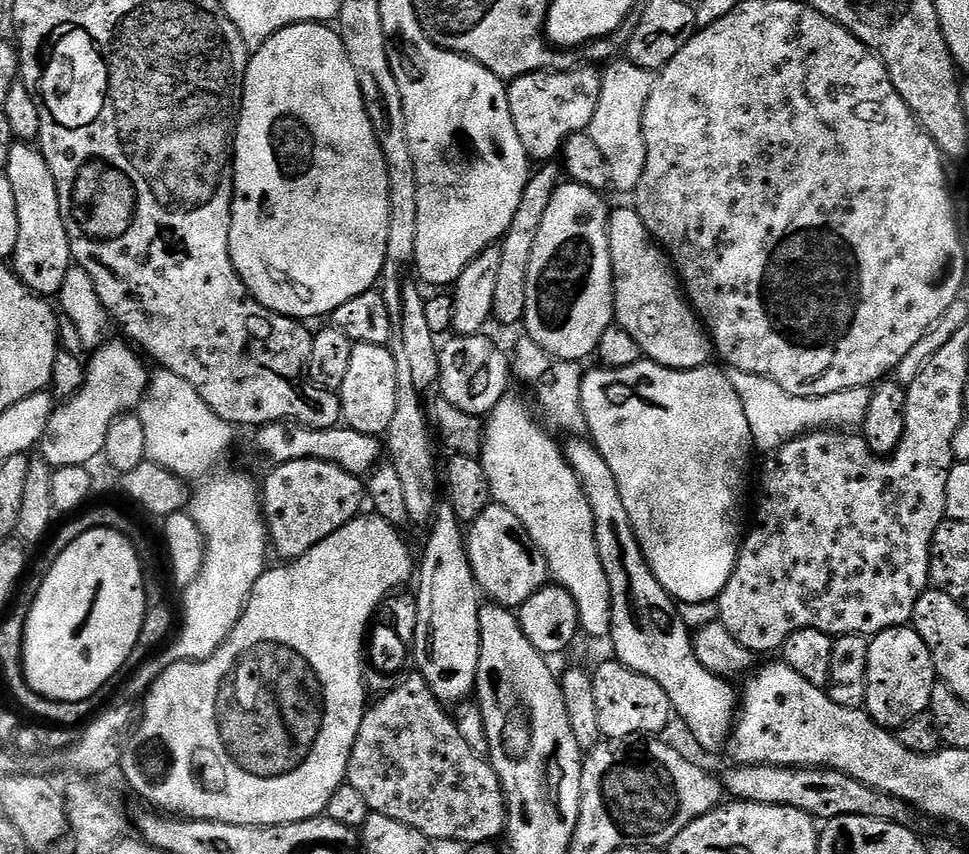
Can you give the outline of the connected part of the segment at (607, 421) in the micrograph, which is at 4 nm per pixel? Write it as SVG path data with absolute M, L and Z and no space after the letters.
M642 358L634 366L625 368L596 366L593 372L584 372L582 382L582 410L587 435L602 454L602 458L606 458L606 466L610 466L610 471L618 482L618 494L622 494L622 503L626 505L626 514L630 514L638 546L642 546L642 554L650 570L654 570L654 578L658 578L660 585L681 605L719 601L726 582L730 582L730 574L734 574L742 543L740 527L744 524L744 491L748 488L748 463L752 460L752 452L754 453L750 422L746 422L744 404L738 398L734 386L730 386L727 375L712 367L691 368L683 372L677 368L664 368L650 359Z

